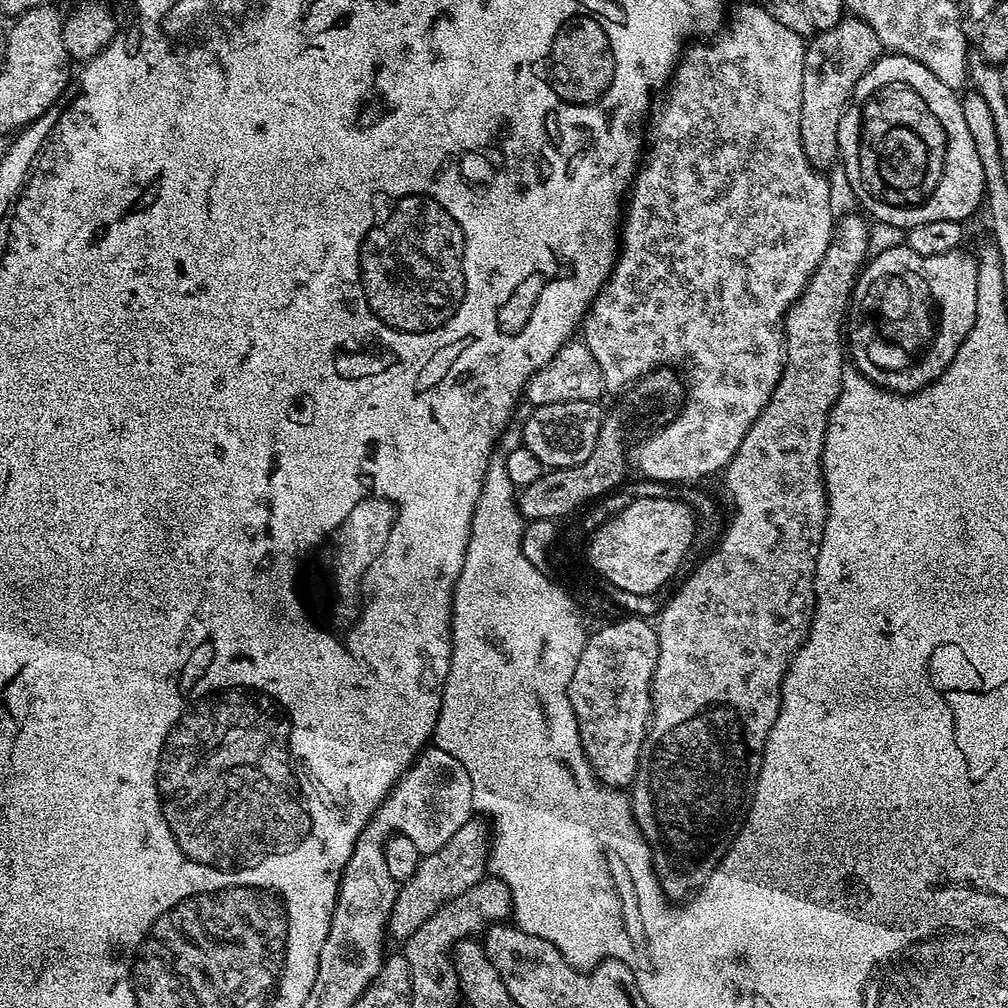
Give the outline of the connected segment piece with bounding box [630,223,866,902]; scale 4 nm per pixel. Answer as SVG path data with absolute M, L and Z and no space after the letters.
M839 223L835 227L831 246L826 250L820 265L816 267L816 273L804 287L804 293L800 295L799 300L790 306L788 315L784 317L784 374L780 377L770 402L766 402L762 414L758 414L754 426L750 426L746 438L742 438L742 446L738 446L734 458L730 458L730 462L722 470L722 477L724 476L722 500L725 505L728 503L724 530L720 534L720 539L716 541L716 547L705 555L708 557L685 578L684 585L669 600L667 598L658 615L660 624L655 625L658 638L658 659L652 675L652 714L648 722L648 733L644 735L644 741L640 747L636 777L632 779L630 785L632 801L630 815L640 828L645 842L652 847L652 863L656 869L656 876L660 879L660 889L672 902L683 901L689 893L699 890L707 882L710 874L720 865L721 858L727 854L728 847L739 834L745 818L748 817L748 808L752 805L752 795L756 792L756 779L762 766L766 738L780 713L780 688L784 684L784 675L788 667L792 665L792 658L796 655L796 651L808 639L808 632L812 628L812 615L816 609L816 559L818 550L822 546L824 523L828 517L828 495L824 489L824 472L820 469L820 459L824 449L828 415L832 413L832 407L840 393L840 379L846 367L842 317L847 313L852 298L852 288L866 260L864 248L866 249L865 225L840 225Z

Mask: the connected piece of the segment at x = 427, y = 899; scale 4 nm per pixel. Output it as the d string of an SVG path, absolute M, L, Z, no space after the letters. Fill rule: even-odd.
M472 817L438 851L425 853L418 870L397 889L394 910L388 920L389 935L404 941L418 930L418 926L432 917L444 904L473 888L487 877L487 860L490 851L490 830L479 817Z

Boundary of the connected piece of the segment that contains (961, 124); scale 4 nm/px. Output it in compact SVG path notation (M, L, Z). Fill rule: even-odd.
M895 54L881 55L880 59L862 74L862 78L856 83L855 88L860 92L872 92L876 84L888 84L888 80L908 80L928 104L932 104L932 112L944 120L944 128L948 128L948 172L944 172L944 184L940 184L940 192L924 204L924 208L916 208L916 212L904 212L904 208L888 208L888 204L876 204L876 200L868 200L864 196L864 188L860 188L860 168L856 168L856 148L840 148L838 157L839 167L844 167L844 176L848 179L848 188L854 197L855 203L864 211L868 211L873 221L881 224L889 224L901 230L907 230L918 226L922 222L942 222L943 220L967 221L967 216L972 216L976 211L981 211L986 200L984 190L984 171L982 170L982 158L974 150L974 138L970 138L970 129L966 126L966 118L962 118L961 97L950 86L942 86L922 62L914 62L914 58L897 56Z

